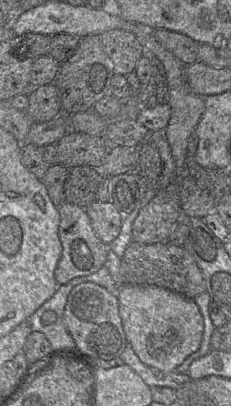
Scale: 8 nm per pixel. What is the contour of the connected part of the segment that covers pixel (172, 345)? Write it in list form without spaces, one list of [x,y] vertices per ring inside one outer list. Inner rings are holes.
[[[124,284],[118,291],[118,300],[127,342],[145,365],[169,373],[199,349],[204,321],[193,299],[156,285]]]

